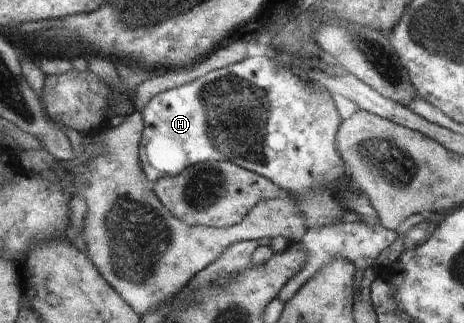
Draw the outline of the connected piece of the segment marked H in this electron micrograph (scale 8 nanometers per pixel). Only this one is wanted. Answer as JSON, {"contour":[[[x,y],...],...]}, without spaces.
{"contour":[[[267,54],[247,57],[239,63],[214,70],[191,83],[158,93],[146,102],[141,111],[144,130],[140,146],[140,162],[148,182],[151,184],[161,176],[175,175],[186,167],[208,161],[233,162],[255,172],[273,183],[282,191],[306,197],[313,191],[325,189],[335,193],[339,204],[356,213],[361,222],[378,225],[379,214],[369,198],[347,185],[340,155],[335,146],[335,136],[340,126],[340,113],[332,95],[317,82],[292,72],[288,64]]]}

